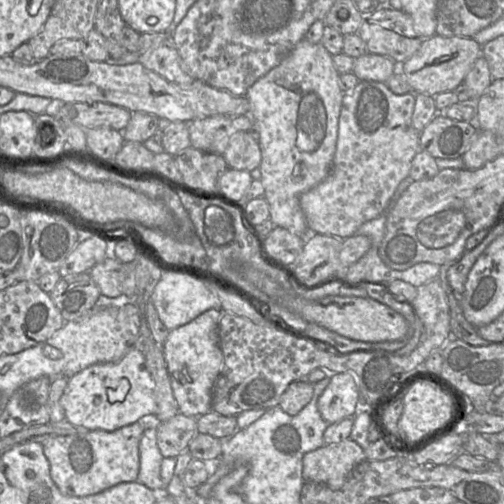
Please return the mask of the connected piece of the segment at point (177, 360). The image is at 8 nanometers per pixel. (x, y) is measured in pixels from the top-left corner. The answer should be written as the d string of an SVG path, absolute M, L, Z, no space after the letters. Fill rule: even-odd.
M209 309L191 322L169 330L163 345L173 394L179 412L185 416L198 418L212 410L213 389L223 365L223 353L218 338L222 313L221 309Z

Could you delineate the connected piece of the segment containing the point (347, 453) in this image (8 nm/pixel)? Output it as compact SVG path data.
M350 438L324 445L303 456L303 479L339 490L351 471L365 460L365 451Z

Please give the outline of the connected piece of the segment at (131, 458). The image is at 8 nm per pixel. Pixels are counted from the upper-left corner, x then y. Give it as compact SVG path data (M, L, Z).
M138 422L114 431L91 430L44 441L43 451L50 464L50 476L68 496L84 497L124 482L138 481L139 442L144 428Z

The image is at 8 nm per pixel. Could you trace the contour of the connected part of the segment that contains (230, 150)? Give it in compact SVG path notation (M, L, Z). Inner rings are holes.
M237 131L230 136L222 154L230 169L253 171L261 163L261 150L248 131Z

